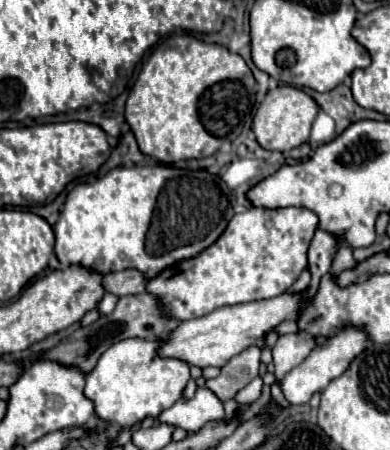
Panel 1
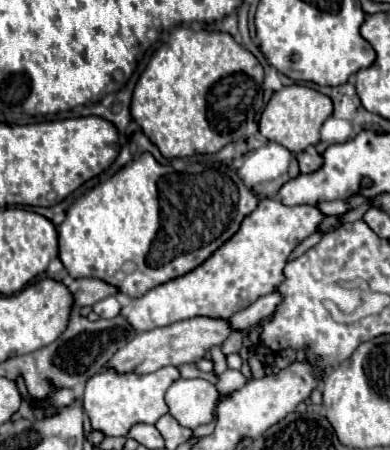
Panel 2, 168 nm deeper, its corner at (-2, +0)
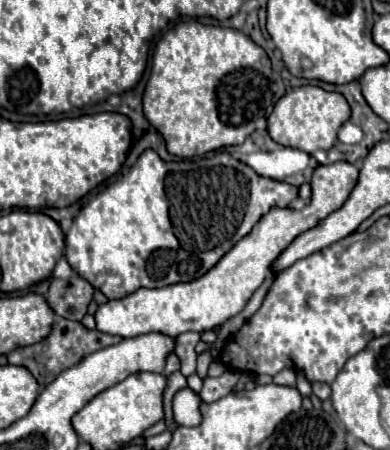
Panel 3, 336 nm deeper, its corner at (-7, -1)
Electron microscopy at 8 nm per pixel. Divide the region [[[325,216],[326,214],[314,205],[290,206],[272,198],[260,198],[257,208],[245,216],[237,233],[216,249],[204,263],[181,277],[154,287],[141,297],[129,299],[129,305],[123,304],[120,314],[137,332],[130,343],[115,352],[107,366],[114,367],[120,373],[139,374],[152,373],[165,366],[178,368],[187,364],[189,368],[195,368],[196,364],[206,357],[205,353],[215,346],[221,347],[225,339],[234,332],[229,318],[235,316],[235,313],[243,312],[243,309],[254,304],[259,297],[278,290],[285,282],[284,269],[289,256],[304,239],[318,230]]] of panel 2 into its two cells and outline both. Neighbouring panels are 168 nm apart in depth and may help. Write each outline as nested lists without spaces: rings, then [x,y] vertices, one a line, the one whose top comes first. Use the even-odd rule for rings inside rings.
[[[260,198],[257,208],[245,216],[237,233],[216,249],[204,263],[181,277],[175,277],[154,287],[141,297],[129,299],[128,302],[131,303],[123,304],[120,314],[138,332],[167,327],[167,325],[175,324],[176,321],[197,316],[232,318],[235,313],[243,312],[243,309],[254,304],[259,297],[278,290],[278,287],[286,280],[284,269],[289,256],[304,239],[318,230],[325,216],[326,214],[314,205],[290,206],[272,198]]]
[[[197,316],[191,319],[176,321],[167,327],[136,332],[134,338],[125,347],[115,352],[107,362],[107,366],[114,367],[120,373],[134,372],[139,374],[152,373],[165,366],[181,367],[187,364],[189,368],[195,368],[203,359],[205,353],[213,347],[221,347],[233,333],[233,327],[228,319]]]

